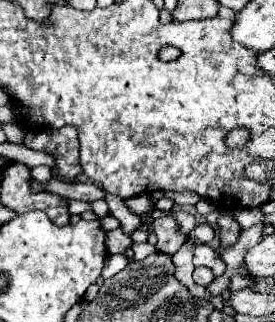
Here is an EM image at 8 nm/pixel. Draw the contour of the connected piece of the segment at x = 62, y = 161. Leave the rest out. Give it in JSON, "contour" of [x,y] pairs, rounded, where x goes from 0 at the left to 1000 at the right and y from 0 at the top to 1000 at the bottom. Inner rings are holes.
{"contour":[[[258,391],[207,398],[200,410],[120,410],[105,404],[91,416],[91,453],[113,453],[120,466],[156,466],[185,478],[207,503],[207,534],[222,547],[287,547],[302,534],[287,509],[287,435],[280,410]]]}

